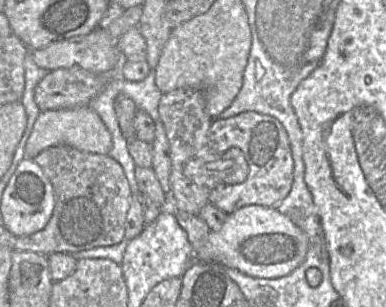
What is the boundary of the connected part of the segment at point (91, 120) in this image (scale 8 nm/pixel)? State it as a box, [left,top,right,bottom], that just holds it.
[25,105,112,159]

